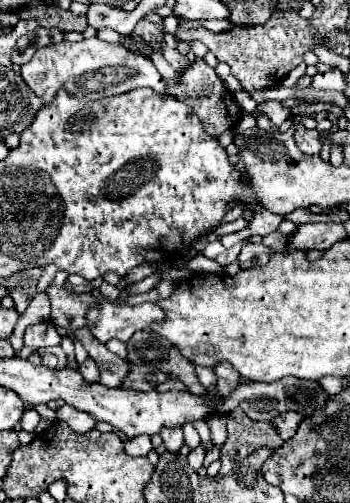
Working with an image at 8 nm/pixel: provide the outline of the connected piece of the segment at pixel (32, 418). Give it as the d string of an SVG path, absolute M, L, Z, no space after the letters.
M27 407L27 409L25 409L25 413L23 413L23 417L21 417L21 427L23 427L25 431L33 433L33 431L35 431L35 427L39 425L39 421L41 421L39 413L37 413L35 409Z

